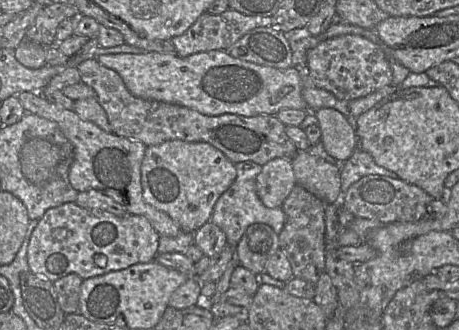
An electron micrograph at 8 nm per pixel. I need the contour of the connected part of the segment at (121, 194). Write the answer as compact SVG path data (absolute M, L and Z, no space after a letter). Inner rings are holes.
M22 92L17 95L17 98L26 113L31 113L55 122L71 142L73 146L73 162L69 171L69 181L75 190L79 192L97 190L111 197L114 201L124 206L130 214L146 217L161 237L173 237L181 232L180 227L168 214L157 210L143 198L141 165L147 148L144 143L118 136L114 133L107 133L92 122L81 119L73 110L66 110L63 107L49 102L40 93Z

